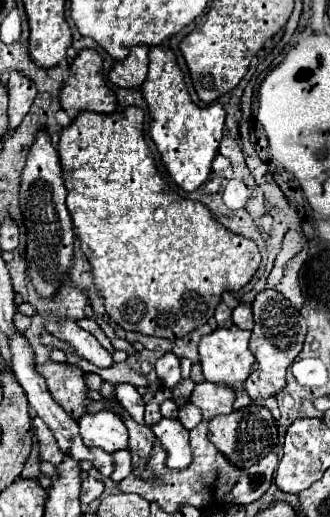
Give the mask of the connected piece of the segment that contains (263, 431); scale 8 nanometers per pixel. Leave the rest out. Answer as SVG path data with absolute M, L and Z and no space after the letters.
M252 404L250 408L236 410L228 416L216 416L208 422L208 440L216 446L218 452L222 452L234 466L246 470L254 462L262 460L266 454L270 454L278 440L276 422L268 408Z

